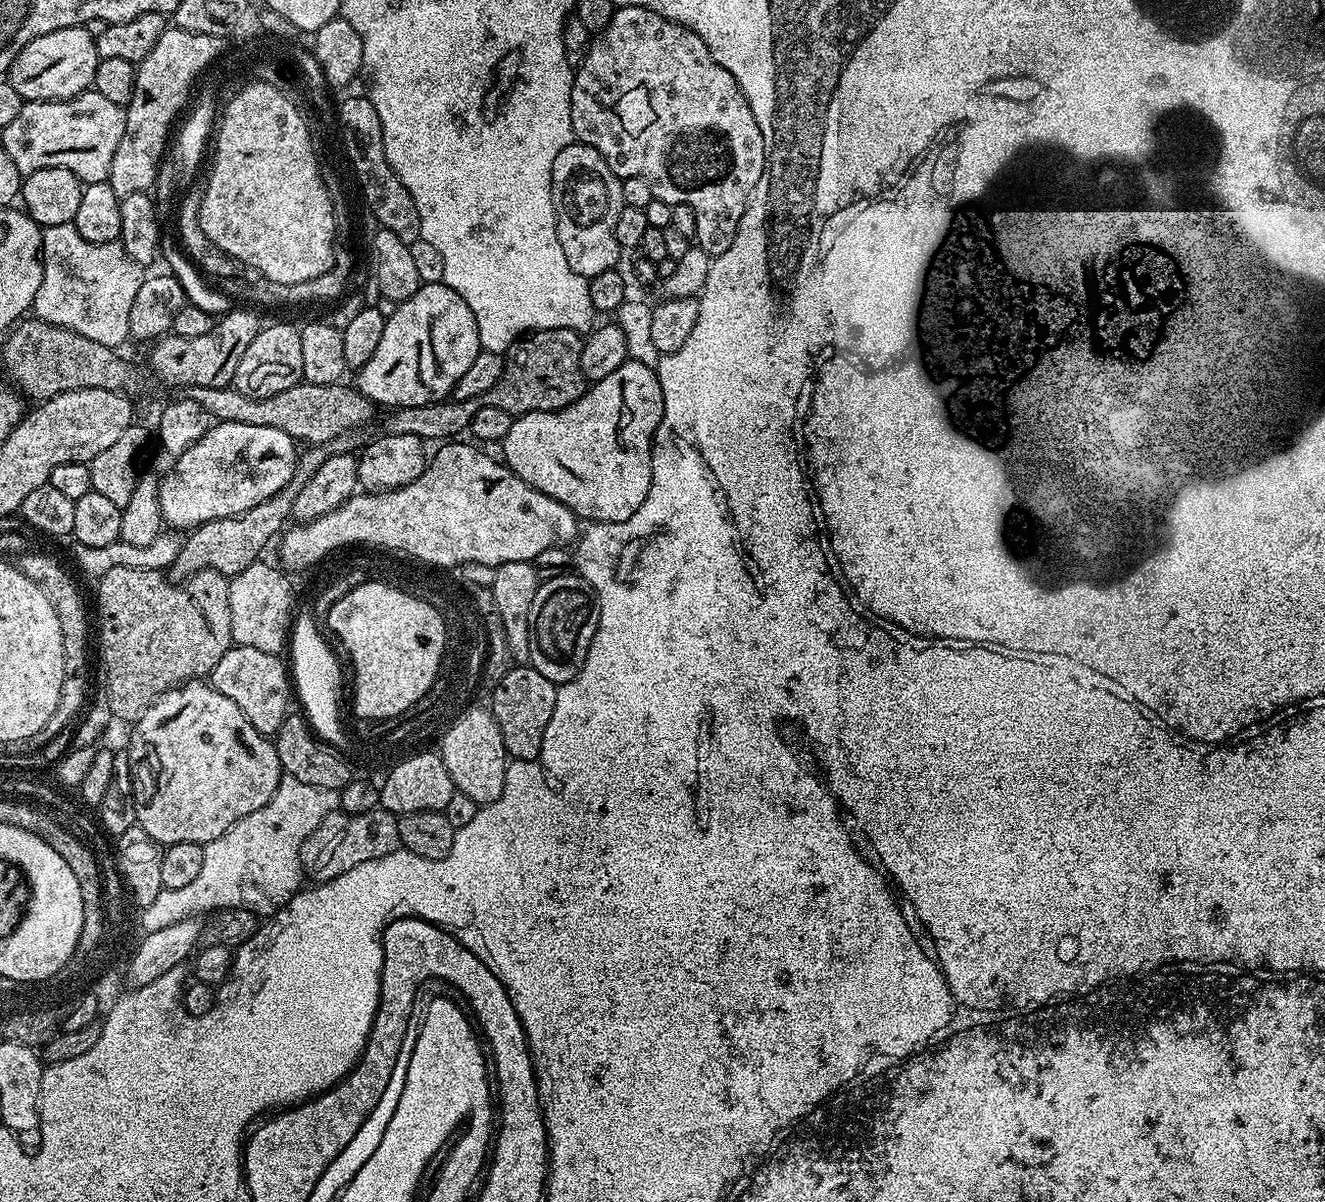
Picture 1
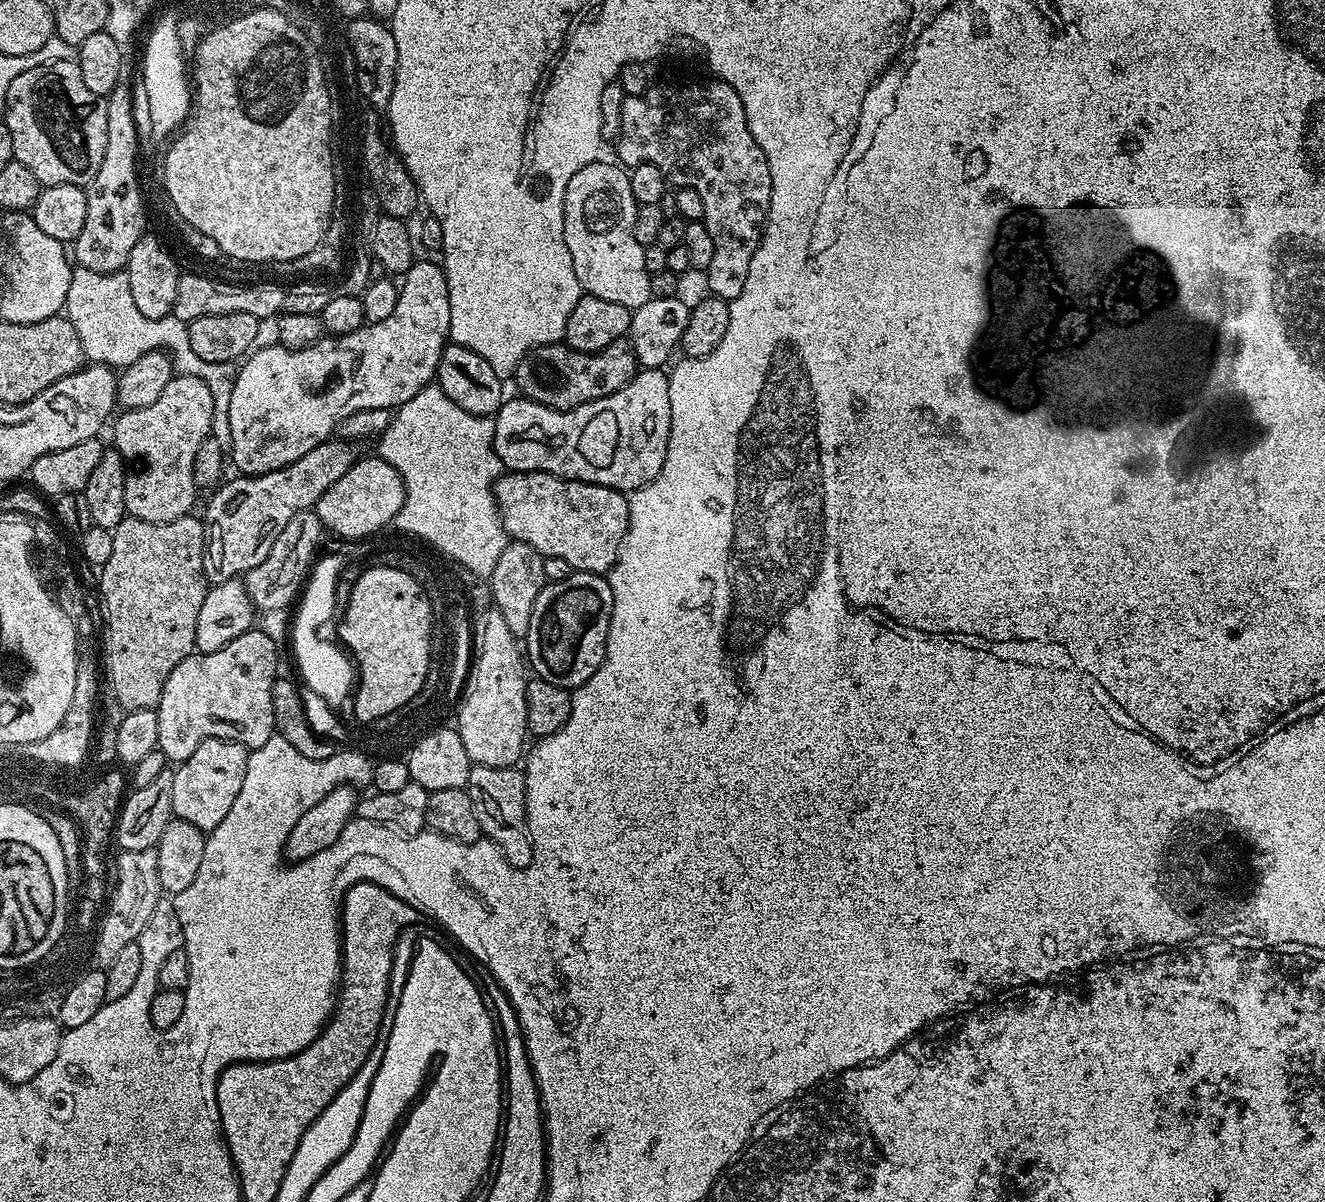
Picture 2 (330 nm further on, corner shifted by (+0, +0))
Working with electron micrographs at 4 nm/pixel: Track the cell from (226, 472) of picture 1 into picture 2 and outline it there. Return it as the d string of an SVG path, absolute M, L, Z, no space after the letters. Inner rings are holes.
M420 258L417 259L415 264L410 266L406 284L400 290L398 306L394 306L394 314L390 314L390 318L382 318L382 322L377 324L365 323L363 328L354 330L350 334L342 334L341 336L325 335L323 338L306 345L302 349L290 349L283 346L263 348L262 346L253 351L239 365L236 381L234 382L234 390L230 396L230 410L228 411L228 421L230 422L230 460L231 463L232 460L236 463L237 469L235 471L237 473L246 476L261 476L267 472L284 468L290 462L298 462L298 458L302 458L302 454L310 454L310 450L314 450L314 446L318 446L323 440L333 439L334 433L340 427L340 423L346 418L350 418L350 414L361 412L362 410L378 410L379 408L395 410L401 404L410 402L410 398L414 398L414 394L418 394L423 388L429 387L435 381L436 368L440 364L442 350L450 340L448 334L450 330L450 294L446 286L446 274L443 267L439 263L432 263L436 262L428 258Z

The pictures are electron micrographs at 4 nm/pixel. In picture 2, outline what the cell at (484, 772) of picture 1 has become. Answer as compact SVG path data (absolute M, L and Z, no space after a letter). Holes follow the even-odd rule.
M488 607L485 612L486 615L480 622L475 623L471 663L468 665L468 675L464 680L462 695L455 707L454 729L460 735L460 746L466 750L473 764L514 768L521 763L526 752L524 739L529 739L530 736L526 718L526 686L528 685L526 675L524 676L526 660L522 655L521 641L510 632L510 626L506 626L505 619L497 615L496 607Z

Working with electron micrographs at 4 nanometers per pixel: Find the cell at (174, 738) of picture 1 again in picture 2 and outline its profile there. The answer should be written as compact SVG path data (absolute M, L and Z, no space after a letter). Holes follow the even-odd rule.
M204 740L174 771L172 814L175 819L190 822L206 834L214 831L218 822L230 814L238 790L242 790L242 778L246 778L246 762L249 749L232 740Z

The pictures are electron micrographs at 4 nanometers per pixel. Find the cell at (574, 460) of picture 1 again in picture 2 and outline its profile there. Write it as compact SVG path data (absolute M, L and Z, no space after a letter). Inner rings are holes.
M640 368L633 380L622 390L610 394L606 398L592 400L588 404L583 404L577 408L567 408L560 412L557 408L547 408L533 400L523 398L505 399L504 405L496 411L494 417L494 434L492 435L492 445L498 454L498 458L503 462L508 472L549 472L555 476L561 476L563 480L581 480L587 484L597 484L607 488L616 488L619 492L631 494L642 486L654 482L666 462L666 450L668 449L668 435L670 434L670 386L668 385L668 372L658 368Z

